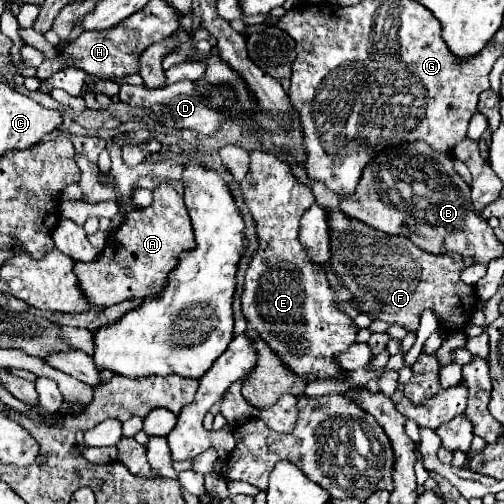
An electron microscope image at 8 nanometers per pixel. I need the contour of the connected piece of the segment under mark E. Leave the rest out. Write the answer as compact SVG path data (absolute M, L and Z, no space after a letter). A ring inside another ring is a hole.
M264 151L250 153L250 171L246 179L240 183L240 189L256 221L256 229L260 237L258 253L252 257L252 263L246 271L246 283L244 283L244 293L242 293L244 317L296 375L308 381L330 379L330 377L340 379L342 371L334 363L334 355L346 351L354 343L356 329L352 327L352 321L340 309L336 309L334 289L326 281L326 271L324 271L326 267L310 263L306 249L298 241L300 217L314 203L312 191L296 183L292 169L286 161L280 161L278 157L264 153Z

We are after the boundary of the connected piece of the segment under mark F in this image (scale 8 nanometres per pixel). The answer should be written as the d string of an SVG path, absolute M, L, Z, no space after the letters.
M328 207L328 213L328 223L332 223L332 257L328 269L336 273L340 283L354 295L354 303L362 313L386 323L398 323L408 333L418 331L420 315L426 309L436 313L442 333L454 333L468 327L472 319L472 291L474 311L478 293L476 287L470 287L460 279L460 273L474 265L472 259L464 259L462 255L426 253L410 239L384 235L358 219L350 219L338 207Z

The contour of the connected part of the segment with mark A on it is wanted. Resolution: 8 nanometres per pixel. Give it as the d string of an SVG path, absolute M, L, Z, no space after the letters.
M160 183L154 189L152 205L128 213L124 225L108 237L108 245L98 259L92 263L76 263L74 273L92 305L112 307L126 299L144 301L146 297L156 297L164 291L168 275L178 265L180 253L192 251L192 247L196 245L184 199L172 185Z

